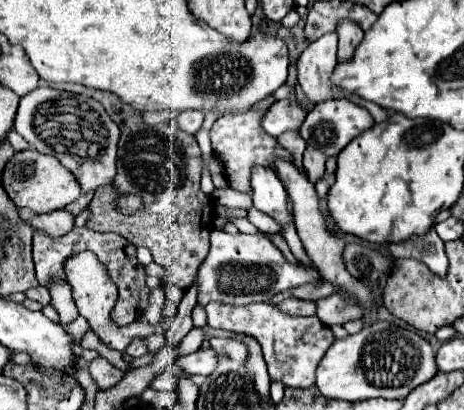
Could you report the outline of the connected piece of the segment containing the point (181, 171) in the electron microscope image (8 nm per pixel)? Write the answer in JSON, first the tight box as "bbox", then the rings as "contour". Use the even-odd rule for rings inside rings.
{"bbox":[89,91,213,289],"contour":[[[95,91],[93,99],[99,101],[109,117],[119,125],[121,139],[117,151],[117,175],[111,185],[99,187],[91,201],[89,229],[103,233],[117,233],[127,237],[133,245],[149,247],[153,261],[167,271],[167,283],[187,289],[191,277],[195,277],[203,257],[209,251],[209,231],[213,201],[201,191],[203,155],[195,135],[189,135],[175,127],[175,123],[147,125],[141,119],[141,111],[123,103],[119,97],[107,91]],[[119,195],[137,195],[143,207],[135,215],[123,215],[117,199]]]}

